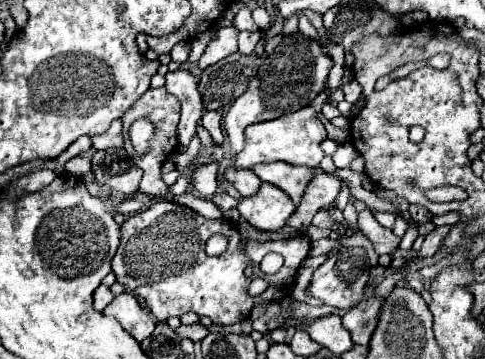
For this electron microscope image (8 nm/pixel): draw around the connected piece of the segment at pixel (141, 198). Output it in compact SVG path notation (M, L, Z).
M136 194L134 198L130 198L128 202L124 200L124 202L120 202L120 206L118 206L118 212L120 214L124 214L124 216L130 216L130 214L138 214L138 212L142 212L142 210L146 210L146 206L150 206L150 196L146 196L146 194Z

